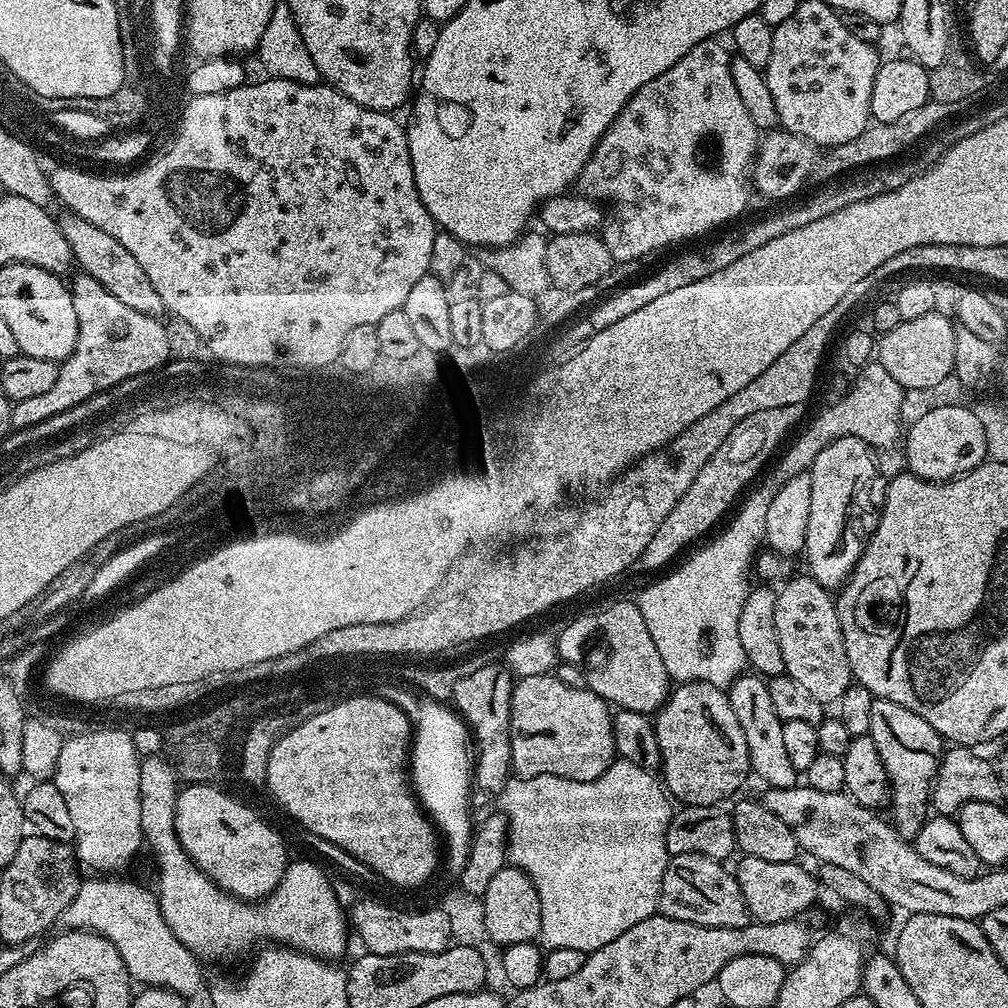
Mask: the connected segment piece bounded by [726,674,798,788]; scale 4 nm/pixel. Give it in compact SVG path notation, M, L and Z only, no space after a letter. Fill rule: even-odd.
M742 674L726 691L730 706L734 706L738 726L742 726L742 734L746 734L748 767L754 776L765 780L768 788L797 787L798 773L796 767L790 763L782 738L784 721L778 718L774 705L770 703L770 690L765 677L759 674Z

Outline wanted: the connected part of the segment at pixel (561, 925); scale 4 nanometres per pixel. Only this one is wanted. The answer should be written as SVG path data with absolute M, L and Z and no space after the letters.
M617 758L602 775L590 782L578 782L561 776L509 778L504 787L502 799L504 799L502 812L508 818L507 863L511 867L520 868L524 871L534 882L534 890L538 890L538 902L542 908L542 926L540 927L539 939L549 949L566 947L567 949L590 953L606 946L606 942L614 942L614 938L618 938L618 934L626 934L626 930L630 930L630 926L638 926L638 922L657 915L659 888L662 886L662 878L670 859L666 850L666 830L674 811L674 804L663 783L653 773L647 772L642 766L634 766L634 762L626 762Z

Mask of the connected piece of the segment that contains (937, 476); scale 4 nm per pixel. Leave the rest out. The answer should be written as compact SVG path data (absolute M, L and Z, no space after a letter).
M960 402L938 406L930 414L907 425L904 452L902 451L907 471L923 480L953 480L955 476L966 474L984 463L987 446L982 423L978 420L976 410L963 406Z

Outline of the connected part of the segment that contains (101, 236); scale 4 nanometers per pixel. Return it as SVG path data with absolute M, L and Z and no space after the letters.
M64 214L59 217L58 223L66 242L72 251L72 259L78 265L79 271L83 275L94 278L114 294L114 298L119 298L126 306L133 307L134 310L142 310L142 314L150 314L157 318L165 315L166 309L162 298L158 298L158 290L154 290L154 285L146 275L146 270L138 263L138 258L118 242L118 238L106 234L106 230L94 226L94 222L86 222L86 218L75 214Z

